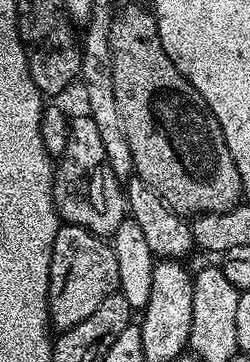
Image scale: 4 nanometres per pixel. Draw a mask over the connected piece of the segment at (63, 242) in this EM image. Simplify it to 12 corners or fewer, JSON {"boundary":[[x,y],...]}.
{"boundary":[[61,224],[48,315],[63,331],[120,287],[111,244]]}

